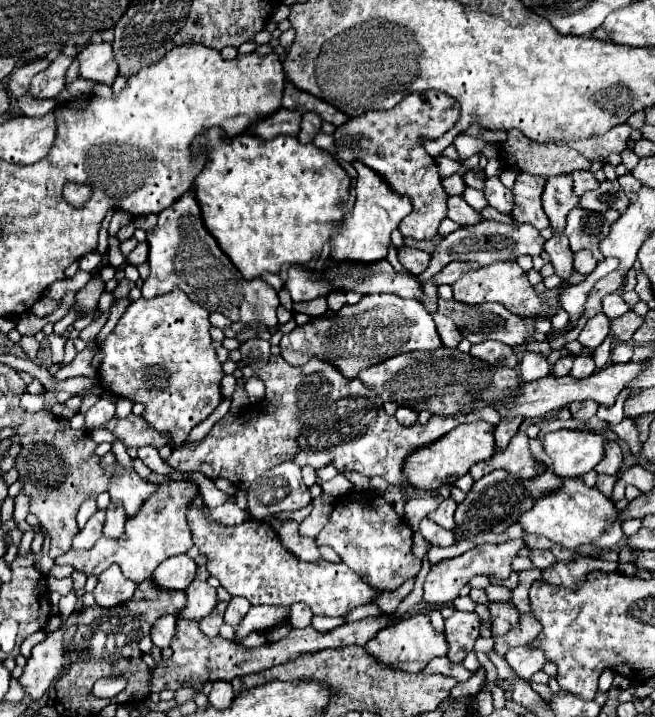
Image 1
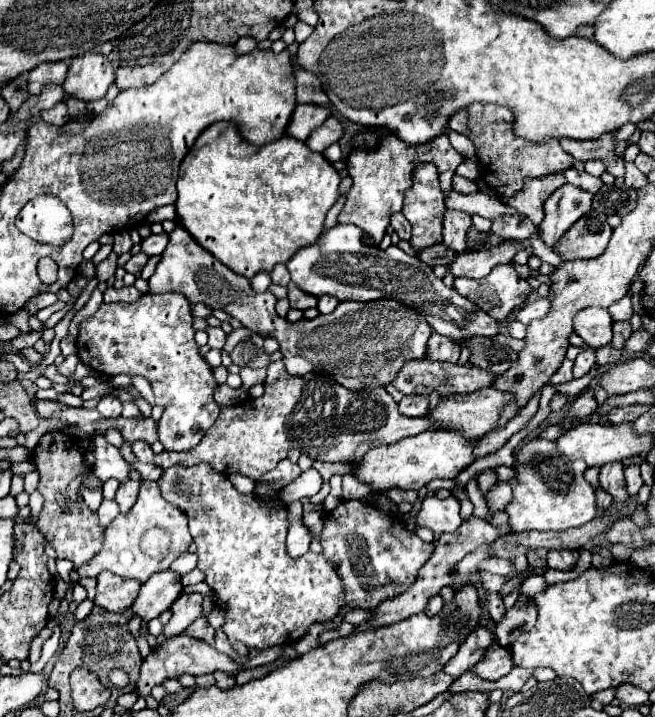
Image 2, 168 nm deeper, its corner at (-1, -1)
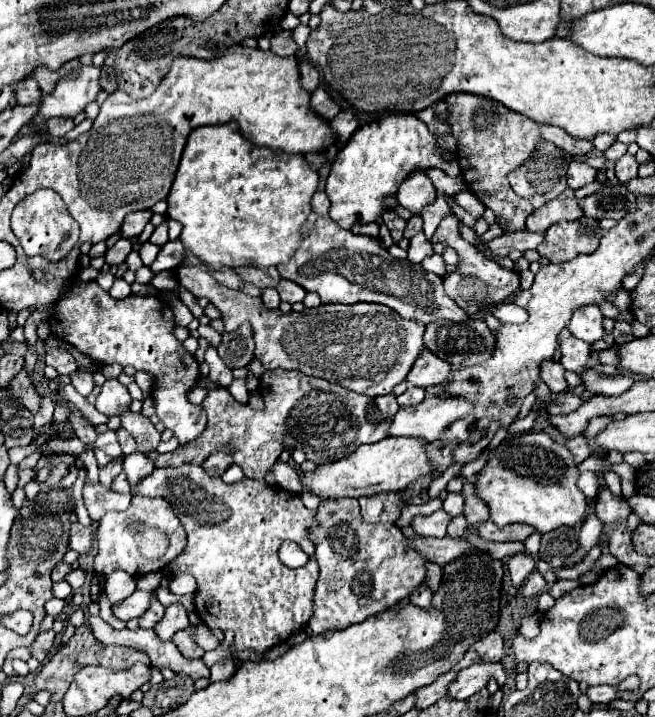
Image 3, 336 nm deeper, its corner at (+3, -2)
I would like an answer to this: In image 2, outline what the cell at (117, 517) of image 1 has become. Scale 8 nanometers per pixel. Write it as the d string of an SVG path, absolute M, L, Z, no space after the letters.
M127 481L119 487L117 495L115 495L115 501L119 501L119 507L121 507L121 513L127 513L133 503L137 501L137 493L139 493L139 487L141 487L141 481Z

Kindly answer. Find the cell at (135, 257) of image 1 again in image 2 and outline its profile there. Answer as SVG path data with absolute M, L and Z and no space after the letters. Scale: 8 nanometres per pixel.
M161 233L161 235L149 235L147 239L143 239L141 243L141 251L147 253L147 255L161 255L165 251L169 243L169 235L167 233Z

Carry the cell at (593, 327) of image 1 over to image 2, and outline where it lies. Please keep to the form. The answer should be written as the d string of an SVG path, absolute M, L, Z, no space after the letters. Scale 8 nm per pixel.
M587 307L573 317L575 333L589 345L589 347L603 347L611 343L611 325L613 319L607 309Z

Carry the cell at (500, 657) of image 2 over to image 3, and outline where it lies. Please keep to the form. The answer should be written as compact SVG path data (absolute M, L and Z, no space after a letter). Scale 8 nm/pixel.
M477 662L469 668L461 670L455 678L455 682L449 686L449 696L455 700L467 700L475 692L487 686L487 682L495 678L499 684L505 682L505 670L499 662Z

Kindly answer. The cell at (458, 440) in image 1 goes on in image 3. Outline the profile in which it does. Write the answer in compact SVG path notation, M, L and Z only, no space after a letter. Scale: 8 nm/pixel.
M387 436L377 444L363 444L351 456L333 464L319 466L315 472L301 476L303 486L321 498L361 498L381 492L403 492L421 476L431 476L431 460L427 458L427 442L423 438L395 438Z

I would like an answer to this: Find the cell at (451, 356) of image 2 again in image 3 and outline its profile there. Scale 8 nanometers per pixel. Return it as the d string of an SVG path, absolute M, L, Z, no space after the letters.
M423 348L421 356L415 360L409 376L407 376L407 382L411 386L433 386L433 384L441 384L447 374L451 372L451 364L449 362L443 362L439 360L431 350Z

